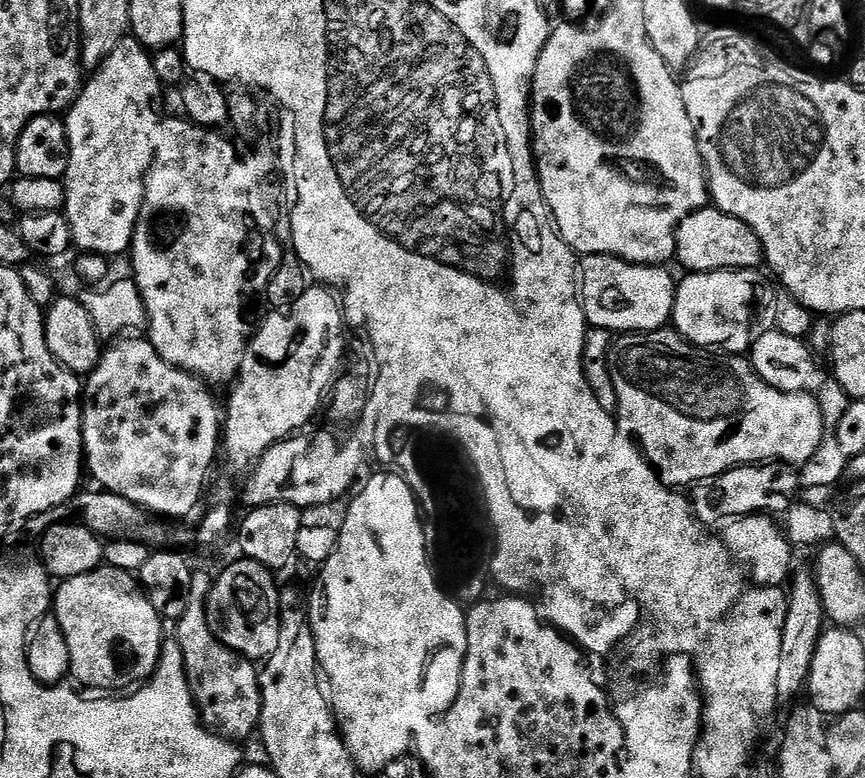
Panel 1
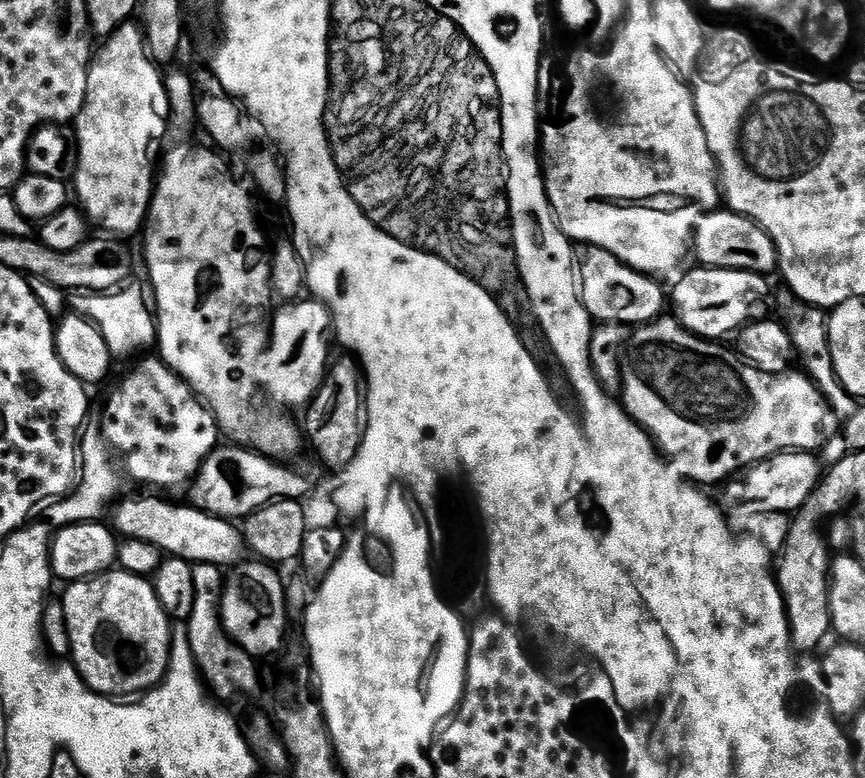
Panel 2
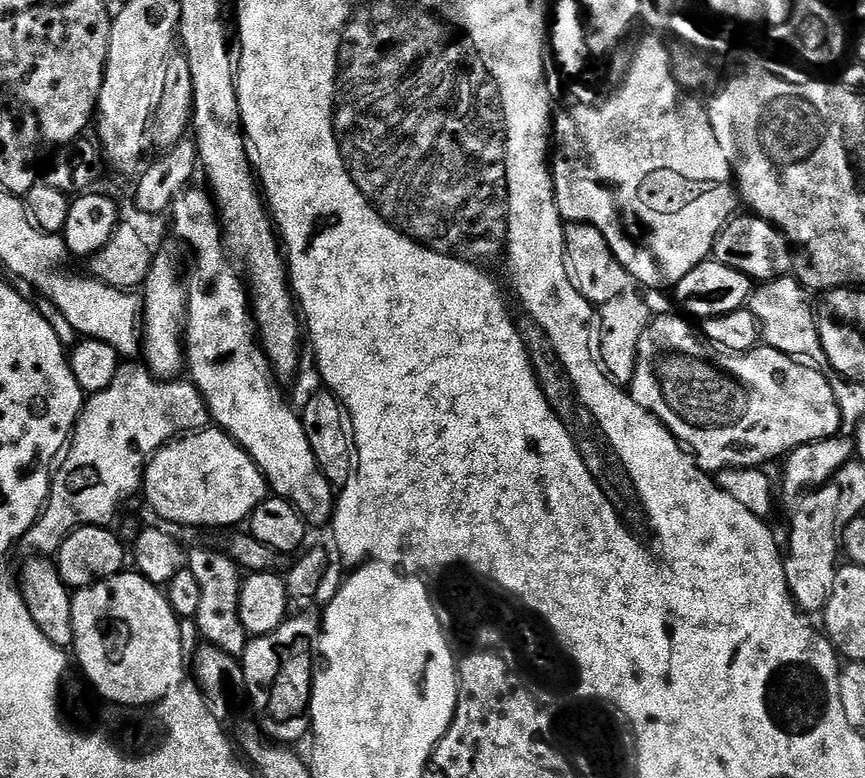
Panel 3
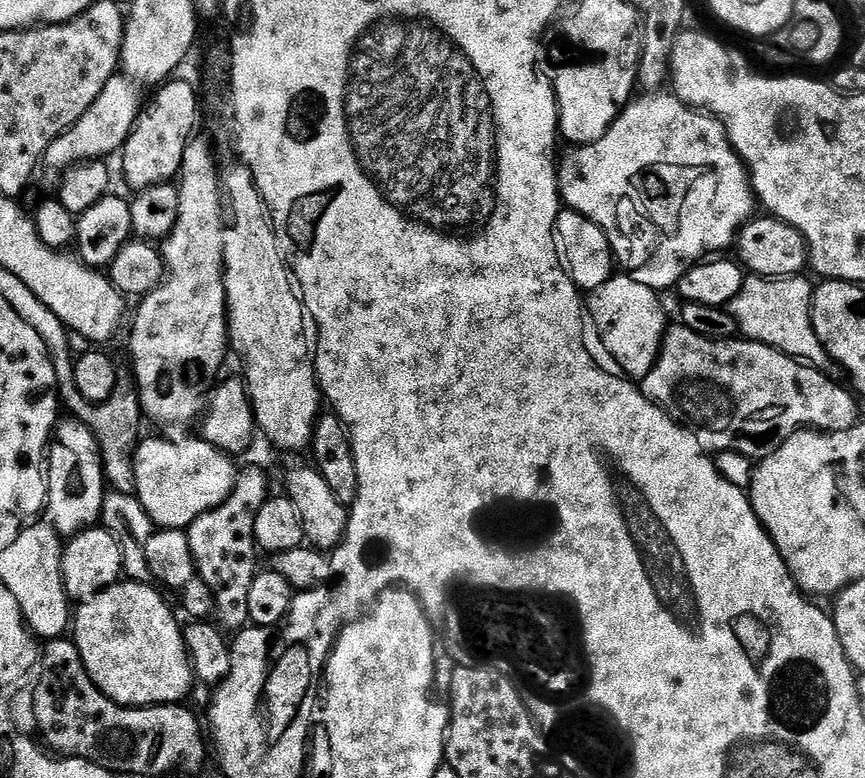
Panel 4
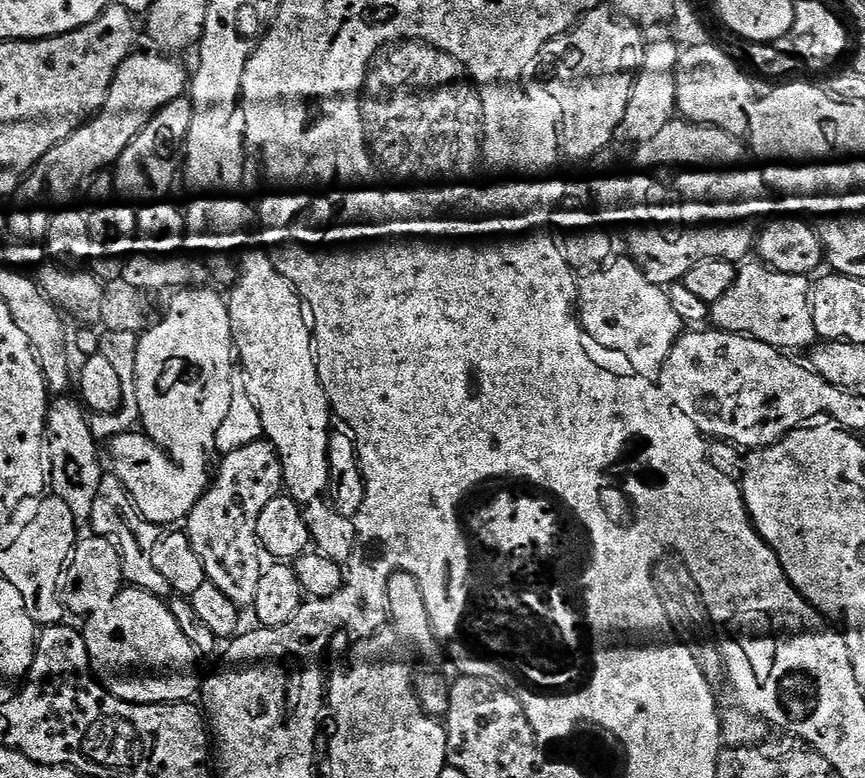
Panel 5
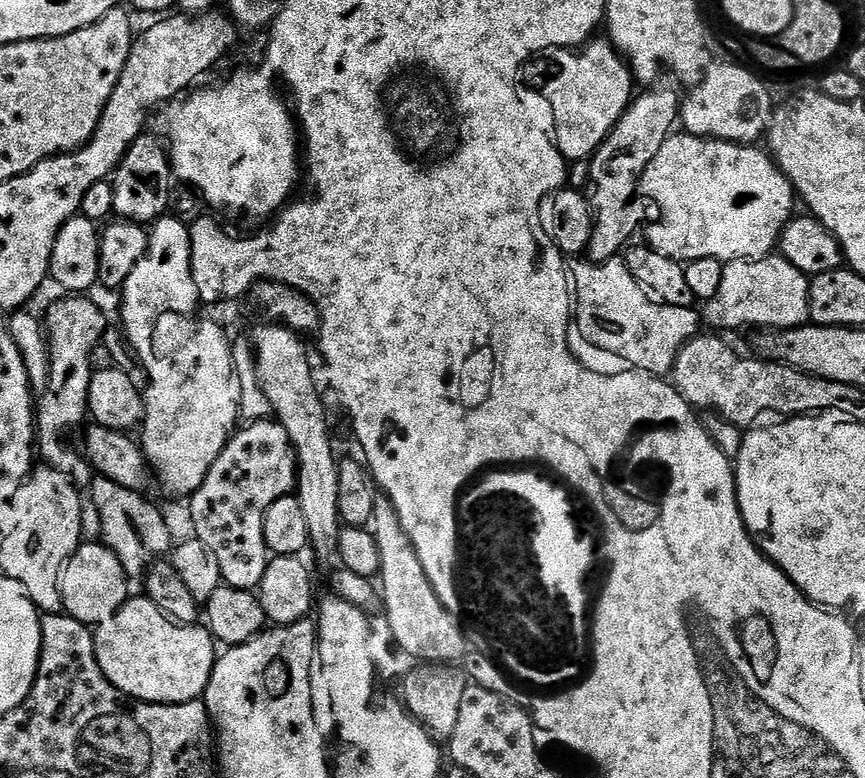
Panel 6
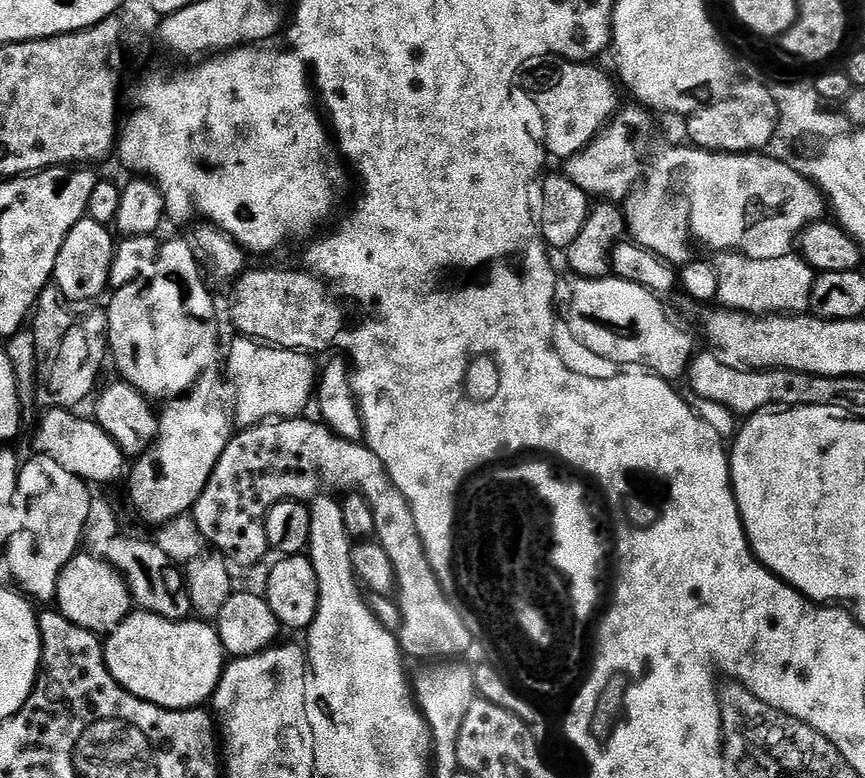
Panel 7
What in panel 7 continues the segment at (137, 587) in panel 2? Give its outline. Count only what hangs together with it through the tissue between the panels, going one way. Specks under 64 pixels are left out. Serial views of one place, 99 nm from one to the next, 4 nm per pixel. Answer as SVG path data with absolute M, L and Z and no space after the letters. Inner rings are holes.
M143 610L133 611L107 637L104 660L126 691L159 708L198 708L211 701L226 667L220 635L211 623L199 618L167 620Z

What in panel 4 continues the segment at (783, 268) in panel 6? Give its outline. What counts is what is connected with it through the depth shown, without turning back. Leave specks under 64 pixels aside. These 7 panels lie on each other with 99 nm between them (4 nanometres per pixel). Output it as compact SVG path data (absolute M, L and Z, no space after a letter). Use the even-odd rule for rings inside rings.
M749 275L744 281L742 290L732 299L730 313L739 328L739 335L745 340L757 340L788 356L812 365L822 374L835 377L838 371L828 351L816 337L812 325L812 293L813 281L807 280L807 275L787 276L772 280L768 276Z

